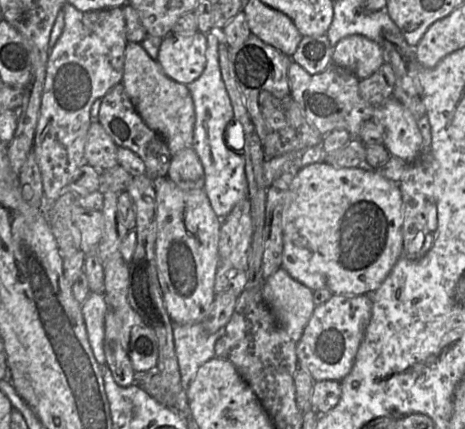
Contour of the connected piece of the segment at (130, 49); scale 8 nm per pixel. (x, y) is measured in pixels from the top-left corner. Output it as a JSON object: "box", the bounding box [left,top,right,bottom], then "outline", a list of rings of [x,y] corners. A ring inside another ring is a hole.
{"box":[121,42,196,155],"outline":[[[127,42],[126,44],[121,83],[142,120],[164,138],[172,155],[193,147],[196,115],[187,85],[169,78],[157,60],[152,59],[140,43]]]}

